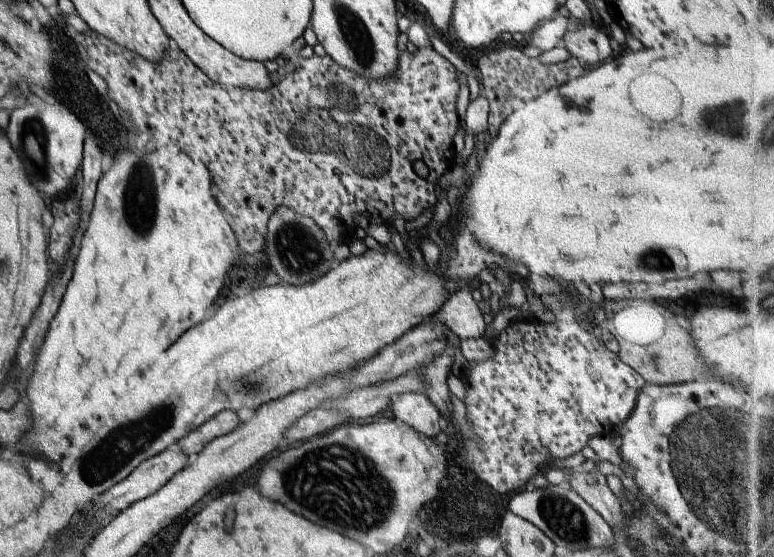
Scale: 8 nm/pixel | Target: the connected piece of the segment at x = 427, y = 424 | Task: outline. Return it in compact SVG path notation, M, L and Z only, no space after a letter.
M404 393L395 397L388 414L419 433L435 437L441 432L441 413L424 393Z

